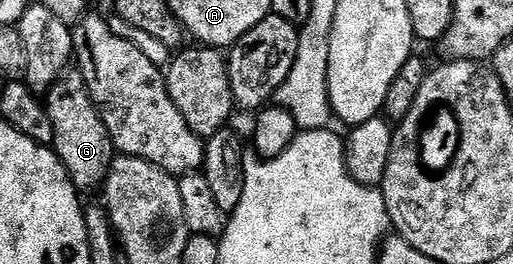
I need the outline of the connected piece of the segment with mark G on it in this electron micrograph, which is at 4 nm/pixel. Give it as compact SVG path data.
M67 70L55 83L49 87L47 95L44 97L47 114L51 114L51 126L55 126L55 138L51 145L54 152L63 162L71 182L77 187L78 193L93 192L104 185L109 177L109 171L115 159L115 149L111 134L107 134L107 126L103 126L103 118L95 106L95 102L89 93L87 82L83 78L80 70Z

